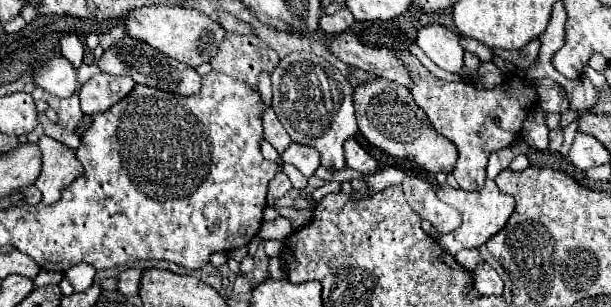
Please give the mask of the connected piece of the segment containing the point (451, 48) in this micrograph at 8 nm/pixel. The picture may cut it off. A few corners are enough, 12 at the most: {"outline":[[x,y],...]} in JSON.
{"outline":[[441,24],[423,26],[417,46],[443,70],[459,74],[459,34]]}

